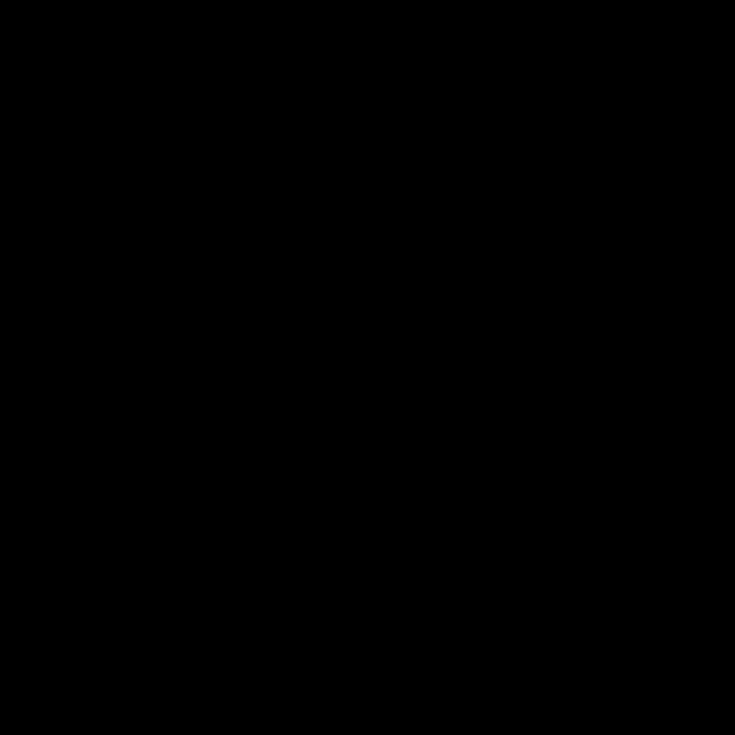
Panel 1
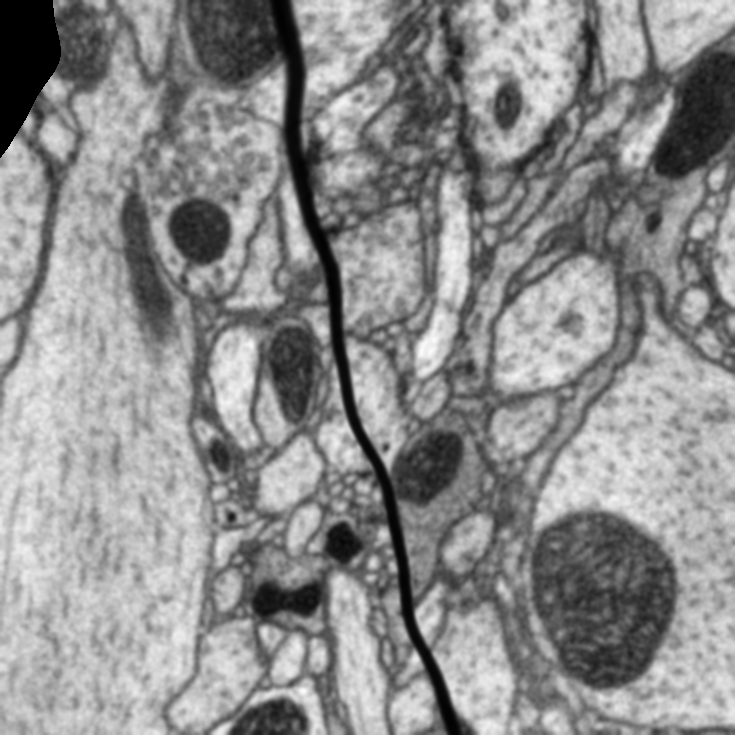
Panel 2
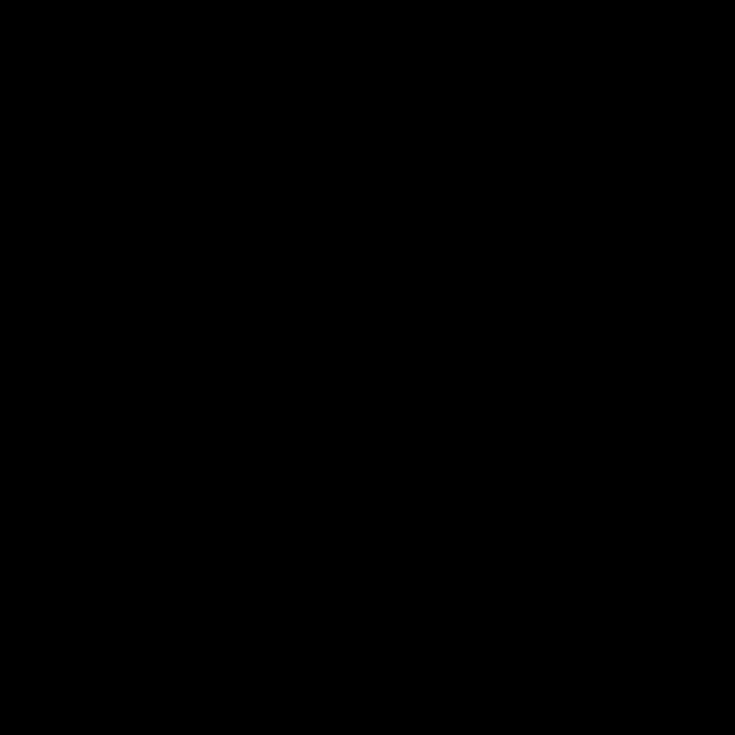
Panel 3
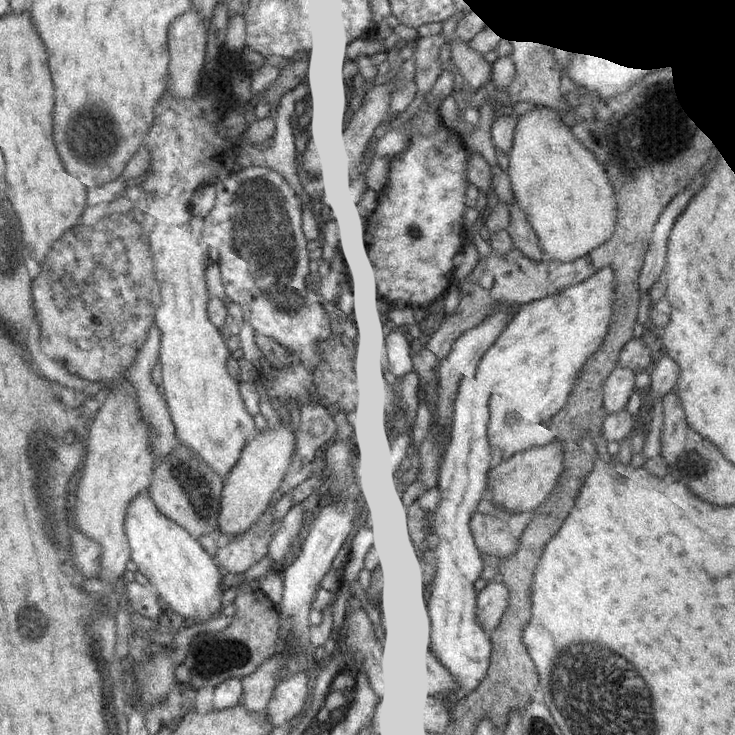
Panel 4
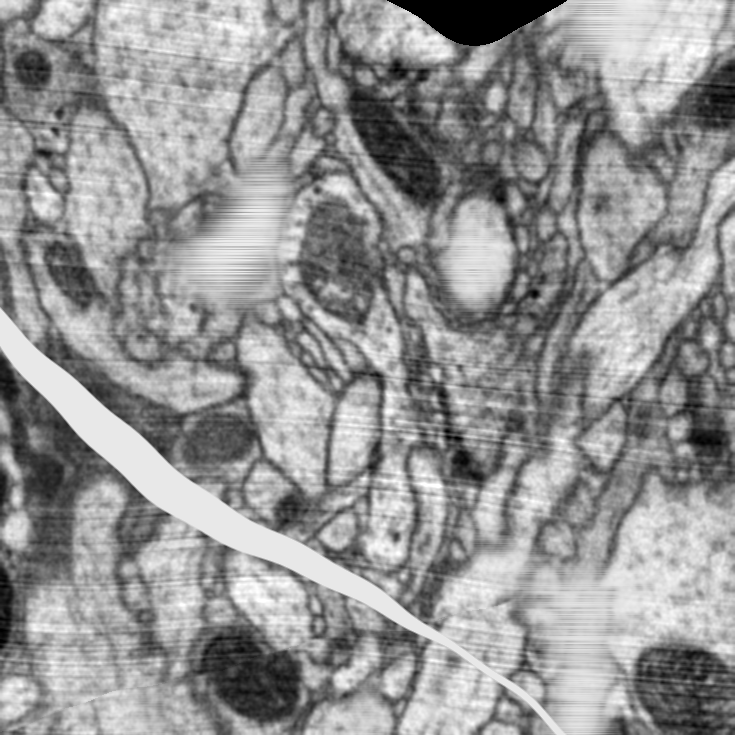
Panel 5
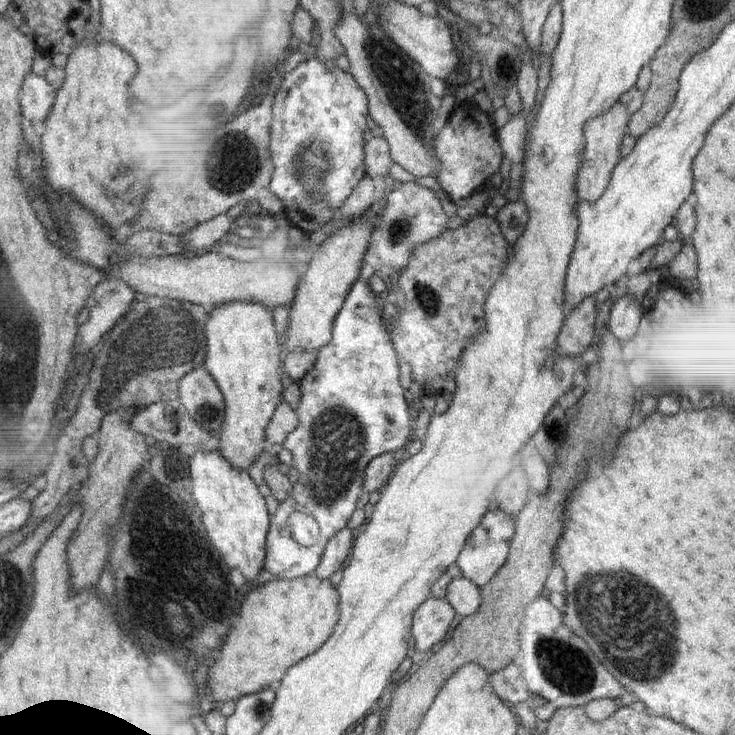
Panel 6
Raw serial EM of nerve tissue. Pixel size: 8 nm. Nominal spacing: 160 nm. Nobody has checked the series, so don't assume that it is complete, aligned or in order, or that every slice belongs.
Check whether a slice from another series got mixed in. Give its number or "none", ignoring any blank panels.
none

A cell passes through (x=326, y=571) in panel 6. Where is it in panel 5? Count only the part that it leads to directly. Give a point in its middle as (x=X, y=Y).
(x=393, y=682)

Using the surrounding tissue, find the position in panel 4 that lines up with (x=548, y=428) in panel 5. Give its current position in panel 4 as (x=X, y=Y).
(x=491, y=440)

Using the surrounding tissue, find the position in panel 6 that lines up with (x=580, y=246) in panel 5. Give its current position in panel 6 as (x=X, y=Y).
(x=557, y=150)

